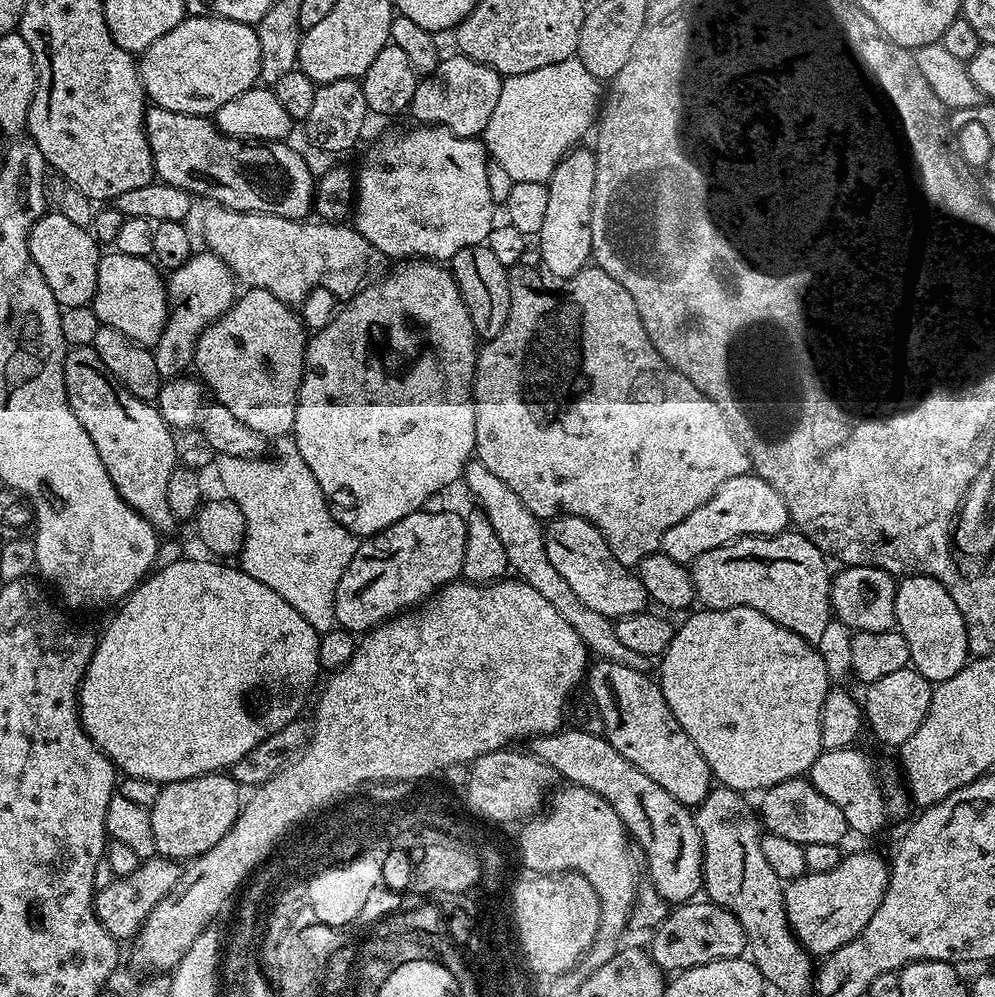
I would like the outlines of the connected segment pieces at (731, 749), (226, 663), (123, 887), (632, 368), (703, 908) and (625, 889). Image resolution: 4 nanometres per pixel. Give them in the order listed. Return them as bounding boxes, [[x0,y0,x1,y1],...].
[[658,606,830,794],[78,558,322,786],[94,854,181,942],[472,266,749,569],[651,899,748,974],[519,784,638,972]]

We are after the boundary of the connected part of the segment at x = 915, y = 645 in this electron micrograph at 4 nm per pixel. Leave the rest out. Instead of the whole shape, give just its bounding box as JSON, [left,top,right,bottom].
[896,576,970,685]

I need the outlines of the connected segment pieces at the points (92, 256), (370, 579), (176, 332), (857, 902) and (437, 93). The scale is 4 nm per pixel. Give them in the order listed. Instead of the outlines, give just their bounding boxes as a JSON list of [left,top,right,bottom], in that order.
[[28,210,102,309],[336,511,466,634],[154,251,238,378],[784,852,889,958],[410,55,504,138]]

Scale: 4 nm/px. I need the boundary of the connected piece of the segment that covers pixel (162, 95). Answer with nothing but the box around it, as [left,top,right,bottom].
[139,15,260,117]

